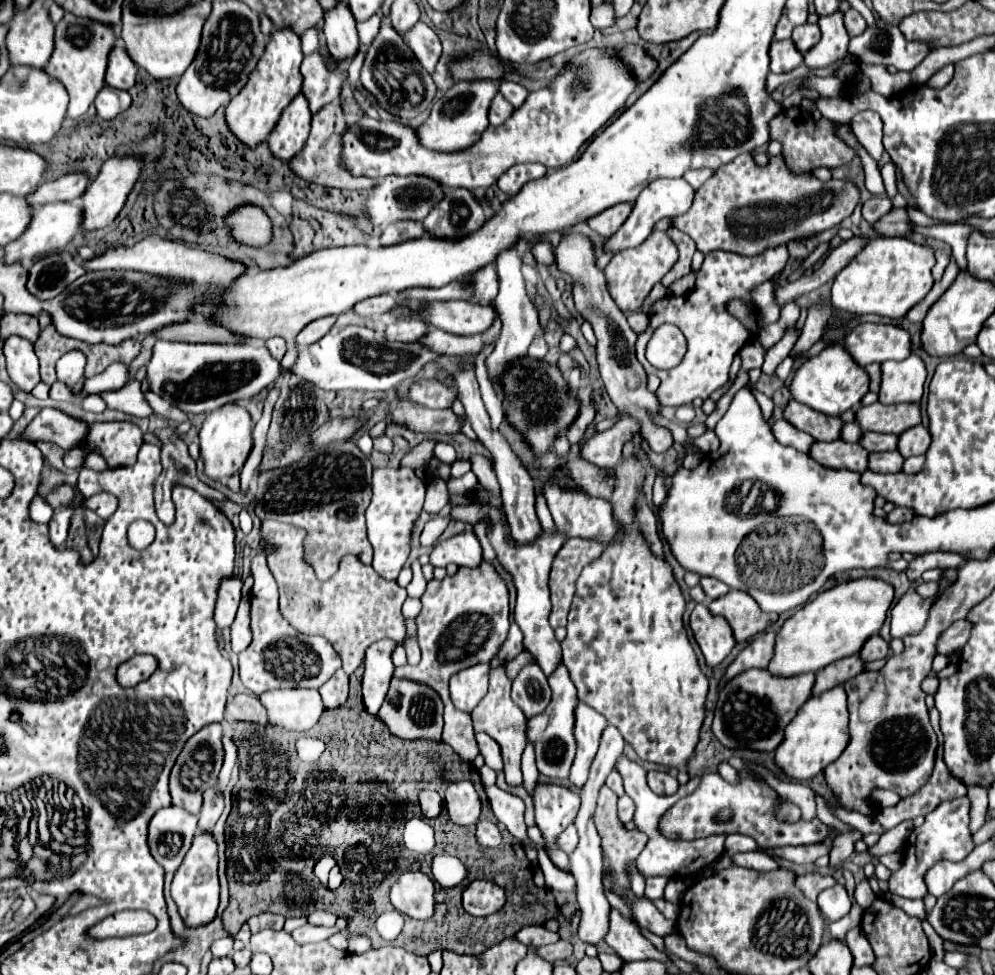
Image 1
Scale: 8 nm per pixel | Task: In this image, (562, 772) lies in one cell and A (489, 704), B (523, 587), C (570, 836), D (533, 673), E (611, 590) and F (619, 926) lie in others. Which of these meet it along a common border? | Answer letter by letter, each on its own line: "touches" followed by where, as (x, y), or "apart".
A: touches (526, 729)
B: touches (554, 671)
C: apart
D: touches (549, 702)
E: touches (572, 682)
F: apart

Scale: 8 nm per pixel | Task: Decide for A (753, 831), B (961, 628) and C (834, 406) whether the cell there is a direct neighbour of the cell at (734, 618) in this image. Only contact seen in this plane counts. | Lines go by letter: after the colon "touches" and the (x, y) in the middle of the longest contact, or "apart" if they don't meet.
A: apart
B: apart
C: apart

